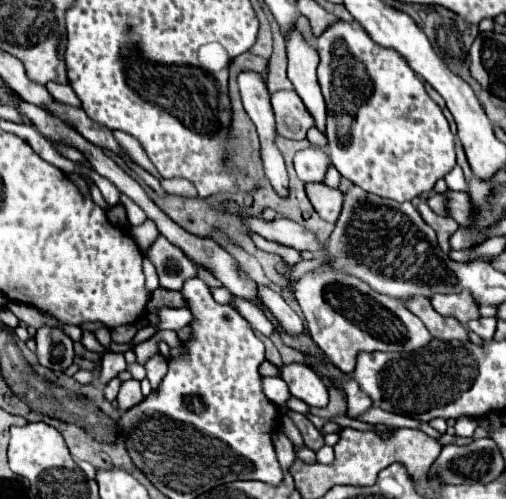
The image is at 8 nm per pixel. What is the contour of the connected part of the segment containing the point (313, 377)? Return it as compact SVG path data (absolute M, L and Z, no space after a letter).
M290 363L282 367L280 377L286 381L290 393L310 407L324 407L328 403L328 389L320 377L304 363Z

